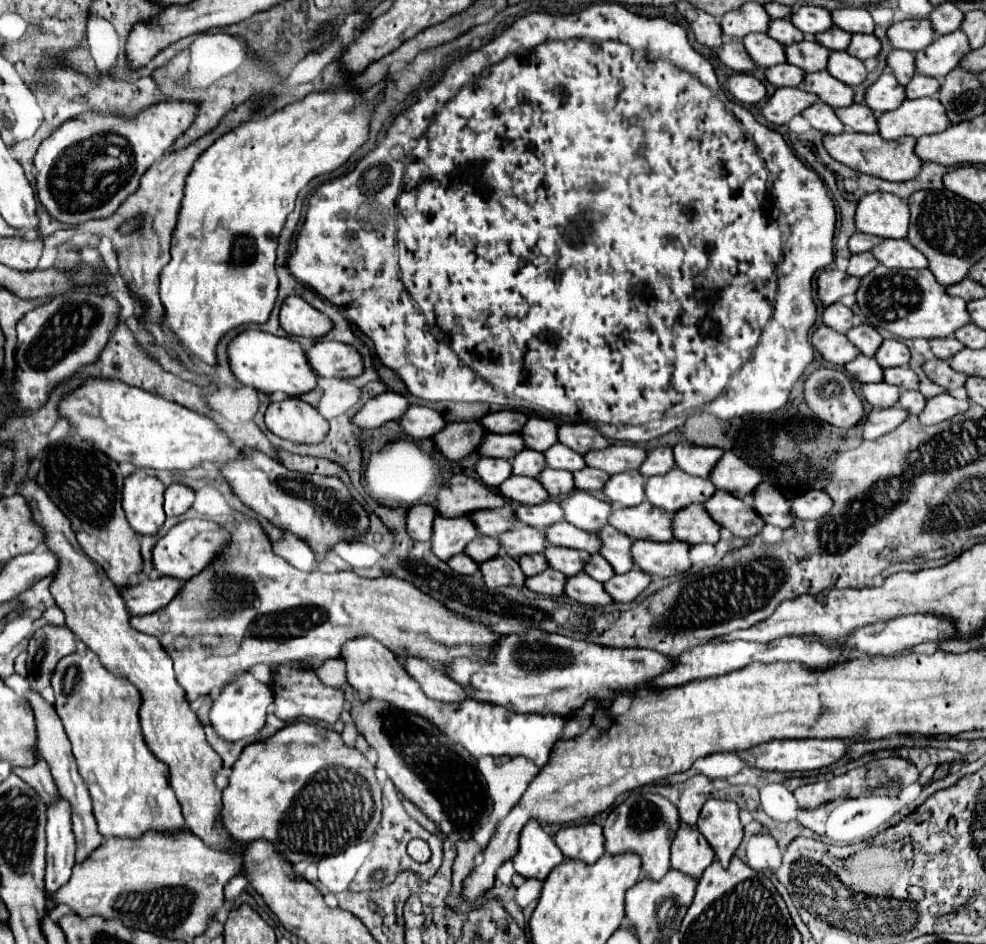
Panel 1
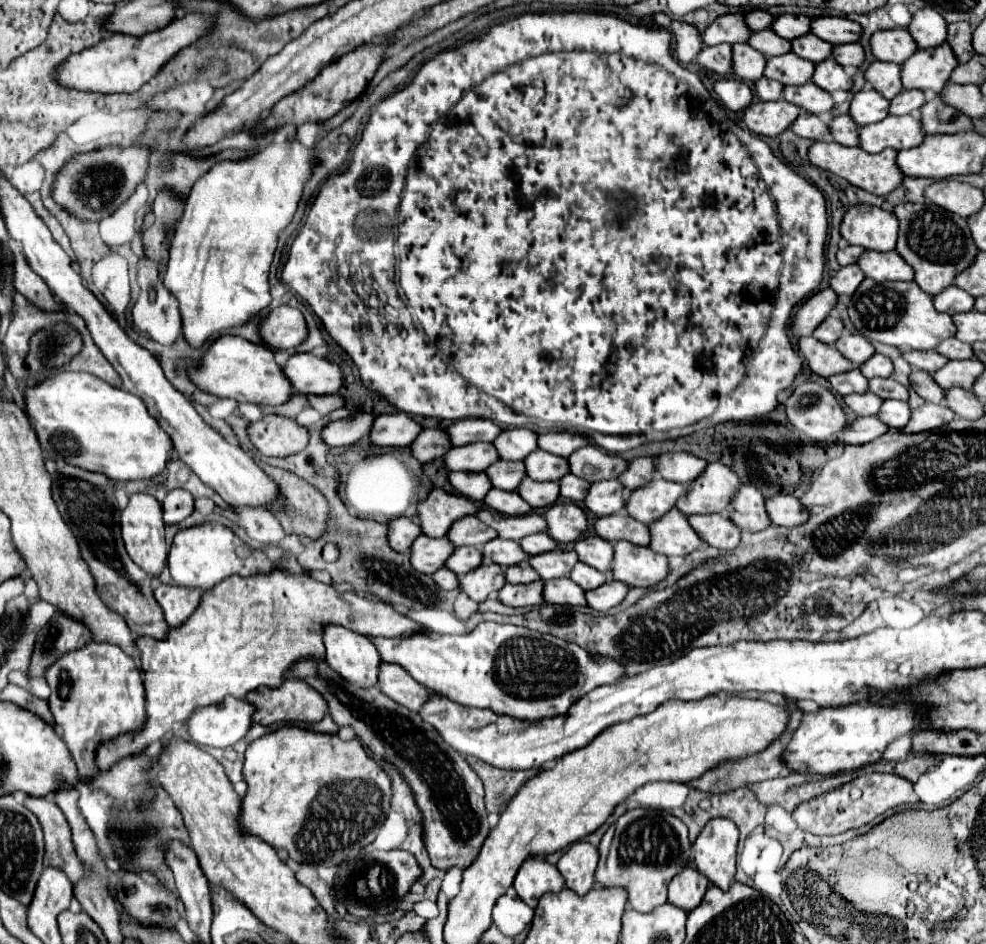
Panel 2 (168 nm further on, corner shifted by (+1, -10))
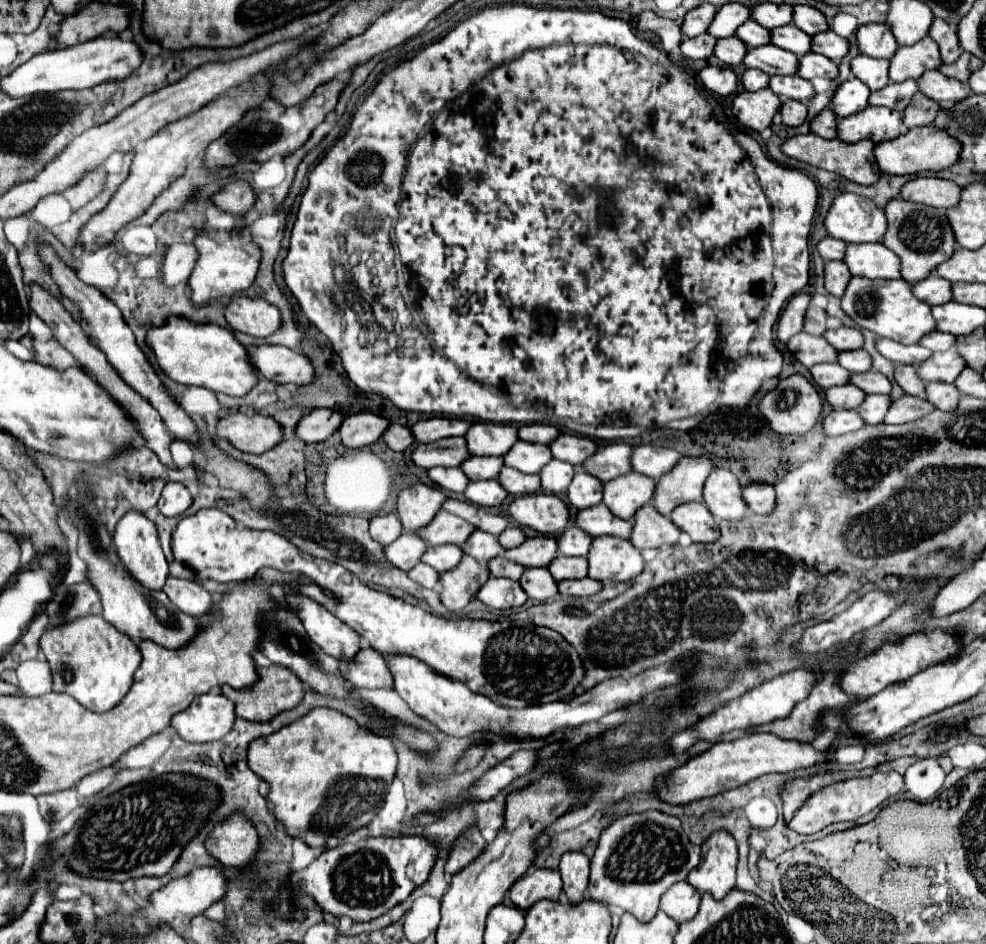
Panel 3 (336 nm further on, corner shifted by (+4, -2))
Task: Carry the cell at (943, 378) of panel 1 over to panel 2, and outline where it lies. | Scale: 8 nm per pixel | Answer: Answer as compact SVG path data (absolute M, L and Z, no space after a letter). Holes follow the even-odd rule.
M914 369L910 373L910 385L924 401L930 401L930 403L940 403L942 401L944 391L934 383L934 379L930 379L930 373Z

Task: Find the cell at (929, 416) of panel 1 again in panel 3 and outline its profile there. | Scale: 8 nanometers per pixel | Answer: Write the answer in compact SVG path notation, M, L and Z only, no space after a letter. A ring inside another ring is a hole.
M903 395L899 401L891 403L891 409L885 415L885 421L883 423L901 425L901 423L909 423L909 421L921 419L921 417L929 415L931 411L935 411L935 407L931 407L931 403L927 403L927 399Z

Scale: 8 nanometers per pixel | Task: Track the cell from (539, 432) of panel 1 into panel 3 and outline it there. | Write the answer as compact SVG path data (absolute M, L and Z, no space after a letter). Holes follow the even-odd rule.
M475 423L465 439L471 455L505 455L519 441L517 425Z

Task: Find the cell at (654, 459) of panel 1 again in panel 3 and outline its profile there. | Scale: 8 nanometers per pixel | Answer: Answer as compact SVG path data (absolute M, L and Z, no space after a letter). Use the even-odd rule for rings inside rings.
M613 443L613 445L601 445L599 451L583 463L583 469L601 481L615 479L619 475L627 475L633 471L631 467L631 455L633 447L625 443Z

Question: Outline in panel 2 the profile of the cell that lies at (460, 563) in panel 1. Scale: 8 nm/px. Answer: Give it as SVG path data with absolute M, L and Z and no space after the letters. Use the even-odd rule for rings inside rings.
M446 567L438 569L438 571L432 575L432 579L434 579L434 583L436 583L440 589L446 589L446 591L458 589L458 577L456 577L452 571L448 571Z

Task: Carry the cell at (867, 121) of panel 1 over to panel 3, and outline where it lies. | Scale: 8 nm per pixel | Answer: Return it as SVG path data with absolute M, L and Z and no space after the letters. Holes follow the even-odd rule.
M823 109L813 121L811 121L811 133L823 137L823 139L835 139L837 137L837 117L831 109Z

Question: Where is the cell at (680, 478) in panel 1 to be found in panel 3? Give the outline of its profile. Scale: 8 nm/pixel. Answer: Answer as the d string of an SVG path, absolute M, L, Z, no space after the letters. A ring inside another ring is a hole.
M639 473L621 475L605 483L603 503L611 509L613 515L621 519L631 519L631 515L635 515L639 507L651 503L655 483L655 479Z

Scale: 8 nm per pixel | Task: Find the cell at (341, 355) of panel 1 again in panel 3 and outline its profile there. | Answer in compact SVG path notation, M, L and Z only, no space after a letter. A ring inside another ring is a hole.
M259 345L249 347L249 359L259 373L275 383L293 383L297 387L309 385L315 379L311 359L283 345Z

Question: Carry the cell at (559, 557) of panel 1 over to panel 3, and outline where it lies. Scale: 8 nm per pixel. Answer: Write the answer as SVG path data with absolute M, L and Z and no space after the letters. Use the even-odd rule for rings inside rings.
M531 537L515 549L507 549L505 557L521 563L523 567L549 567L557 557L555 537Z

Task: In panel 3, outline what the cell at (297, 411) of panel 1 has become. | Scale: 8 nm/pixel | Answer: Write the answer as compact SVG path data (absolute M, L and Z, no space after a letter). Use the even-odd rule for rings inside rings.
M231 413L219 421L217 433L229 439L237 449L257 455L269 451L283 439L283 427L279 427L273 417L261 413Z

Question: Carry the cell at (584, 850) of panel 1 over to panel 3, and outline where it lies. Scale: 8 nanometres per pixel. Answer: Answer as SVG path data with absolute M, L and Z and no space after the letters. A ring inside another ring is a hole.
M567 851L561 857L559 871L563 877L563 891L571 903L581 903L589 885L589 857L583 851Z

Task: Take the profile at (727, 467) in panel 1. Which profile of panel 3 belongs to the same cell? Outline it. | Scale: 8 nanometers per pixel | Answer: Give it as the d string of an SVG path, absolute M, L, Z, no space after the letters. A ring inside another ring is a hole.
M681 457L679 463L657 481L653 505L659 509L659 513L669 515L683 503L701 501L703 483L713 469L715 465L707 457Z

